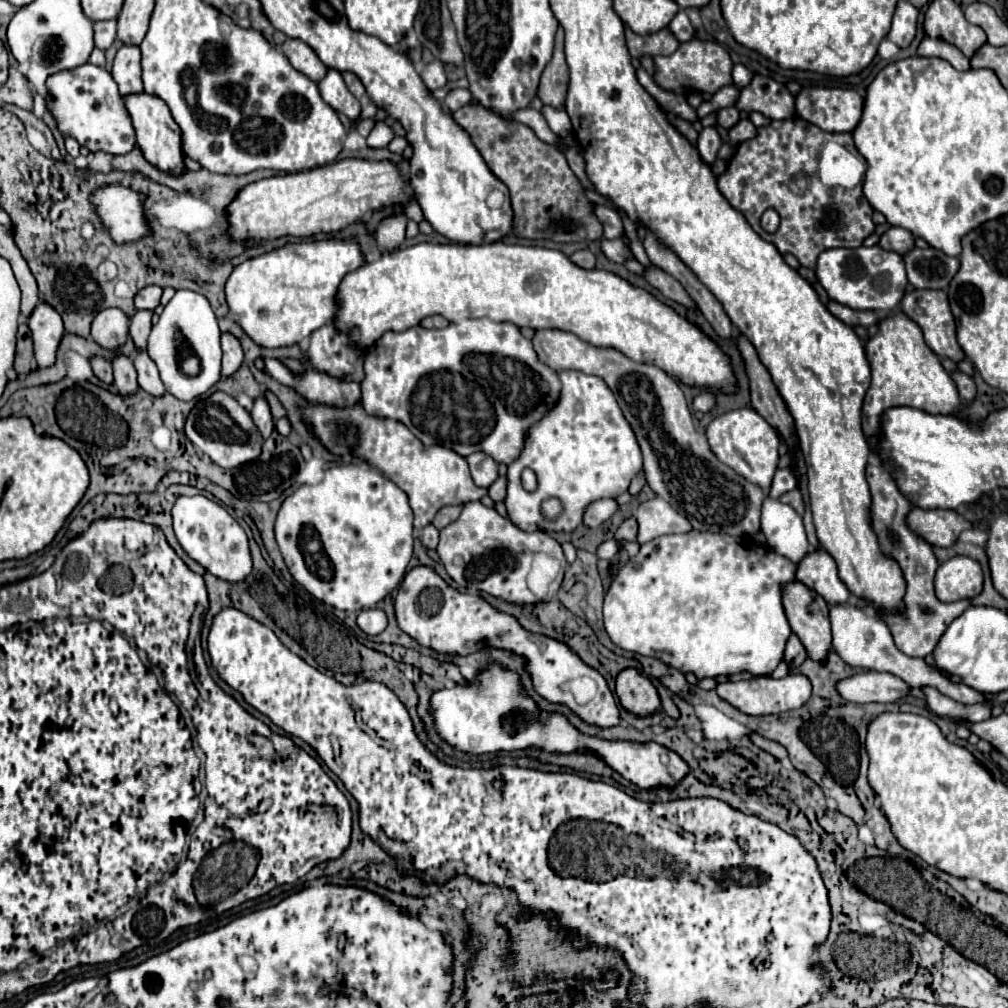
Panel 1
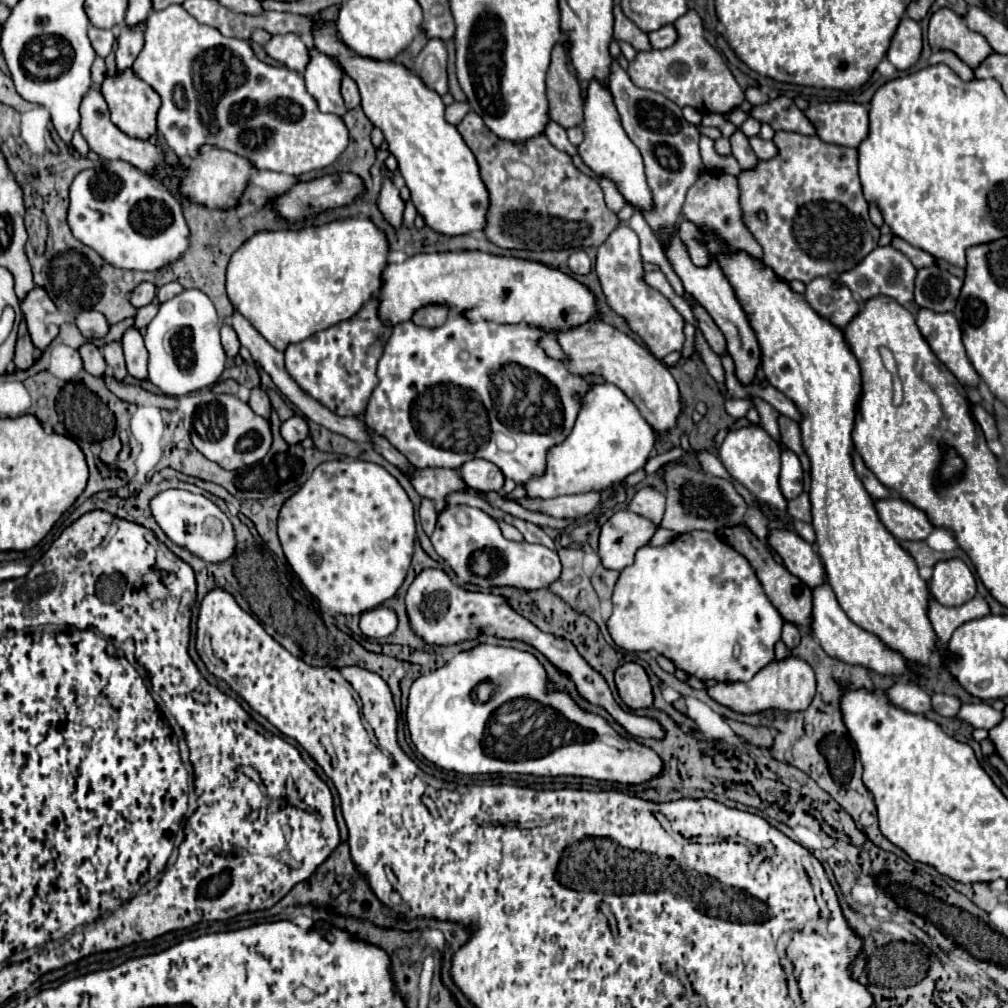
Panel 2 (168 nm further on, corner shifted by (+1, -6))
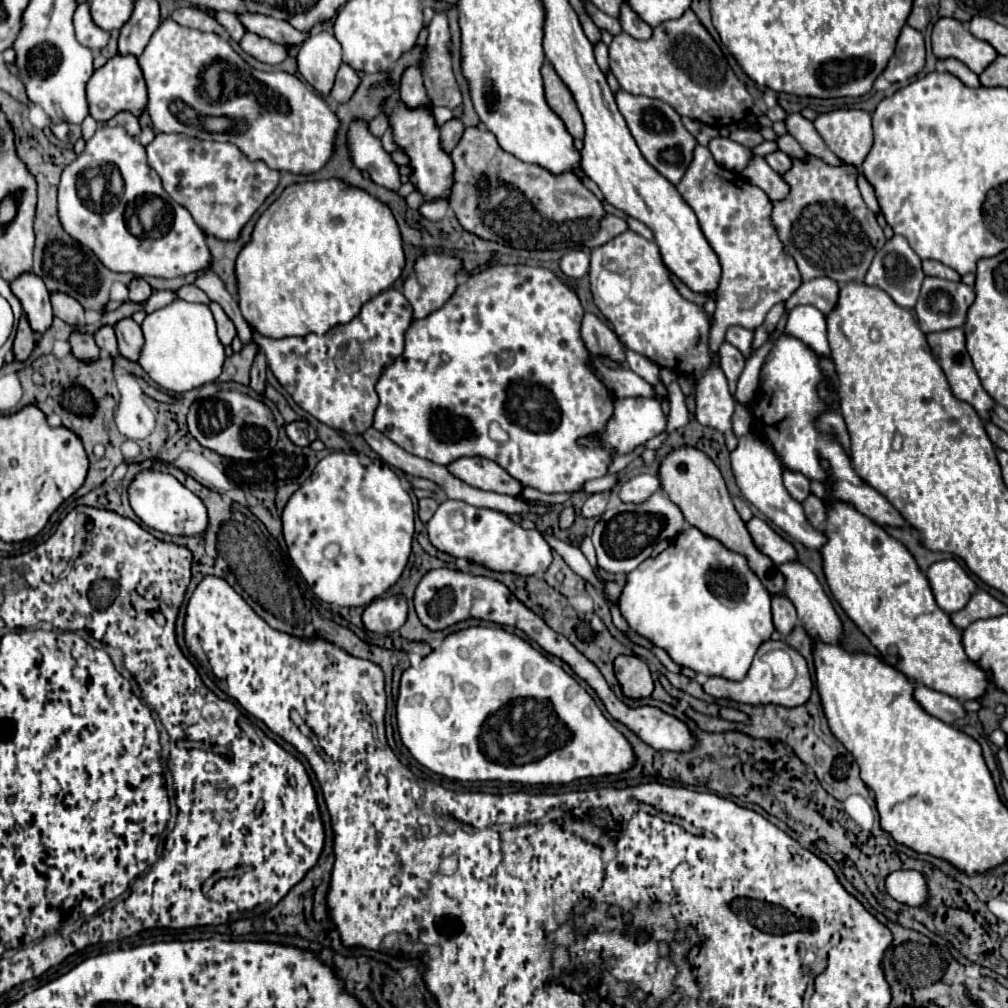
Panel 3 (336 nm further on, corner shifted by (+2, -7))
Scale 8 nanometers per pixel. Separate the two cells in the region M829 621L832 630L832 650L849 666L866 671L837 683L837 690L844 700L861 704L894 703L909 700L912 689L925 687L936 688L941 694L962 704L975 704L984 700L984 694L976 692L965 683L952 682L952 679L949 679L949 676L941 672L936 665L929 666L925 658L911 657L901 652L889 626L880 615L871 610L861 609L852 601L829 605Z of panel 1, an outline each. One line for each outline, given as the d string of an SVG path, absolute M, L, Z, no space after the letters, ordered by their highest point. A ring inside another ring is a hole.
M852 601L834 604L834 606L829 605L829 621L832 630L832 650L849 666L865 671L894 674L908 682L912 689L936 688L941 694L962 704L975 704L984 700L984 694L976 692L965 683L952 682L952 679L949 679L949 676L941 672L936 665L929 666L925 658L911 657L901 652L897 648L889 626L885 624L880 615L876 615L871 610L861 609Z
M866 671L841 680L837 690L849 702L894 703L909 700L912 686L894 674Z

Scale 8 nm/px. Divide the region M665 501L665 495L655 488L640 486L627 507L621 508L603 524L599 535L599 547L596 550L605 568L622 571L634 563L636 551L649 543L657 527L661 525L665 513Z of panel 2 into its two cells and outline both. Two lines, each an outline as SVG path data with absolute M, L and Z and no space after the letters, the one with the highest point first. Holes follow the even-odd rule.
M640 486L639 491L627 504L627 508L636 515L651 520L652 524L659 527L665 513L665 501L665 495L655 488Z
M627 507L621 508L601 527L599 547L596 549L601 564L611 570L622 571L623 568L627 568L634 563L636 551L649 543L656 529L657 527L652 524L651 520L636 515Z

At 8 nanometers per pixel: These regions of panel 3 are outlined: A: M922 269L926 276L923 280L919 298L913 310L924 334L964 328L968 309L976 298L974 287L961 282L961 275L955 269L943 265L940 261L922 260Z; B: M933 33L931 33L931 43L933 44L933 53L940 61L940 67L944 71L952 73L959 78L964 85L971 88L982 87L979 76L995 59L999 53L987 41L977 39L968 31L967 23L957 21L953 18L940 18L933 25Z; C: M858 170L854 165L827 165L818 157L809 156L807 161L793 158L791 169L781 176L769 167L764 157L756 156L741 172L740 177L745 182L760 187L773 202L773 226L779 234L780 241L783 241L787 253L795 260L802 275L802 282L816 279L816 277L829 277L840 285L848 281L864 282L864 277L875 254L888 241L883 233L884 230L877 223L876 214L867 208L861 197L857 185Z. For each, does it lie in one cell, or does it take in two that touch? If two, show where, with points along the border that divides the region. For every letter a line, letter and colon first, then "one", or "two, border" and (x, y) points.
A: two, border (926, 276), (934, 275), (960, 282)
B: two, border (940, 61), (949, 57), (956, 58), (966, 64), (978, 76)
C: two, border (783, 176), (782, 178), (789, 186), (787, 195), (782, 200), (775, 200), (773, 202)

